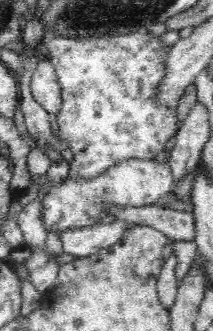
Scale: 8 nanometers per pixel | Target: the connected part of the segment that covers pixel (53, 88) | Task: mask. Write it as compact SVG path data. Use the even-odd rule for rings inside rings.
M39 60L32 73L30 88L37 103L50 114L56 115L61 109L61 86L49 60Z

